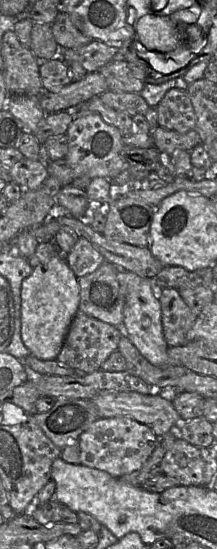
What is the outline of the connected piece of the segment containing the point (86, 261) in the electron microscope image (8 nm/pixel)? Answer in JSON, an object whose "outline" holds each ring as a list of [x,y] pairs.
{"outline":[[[80,237],[66,254],[65,262],[74,274],[81,278],[96,271],[106,261],[87,239]]]}

